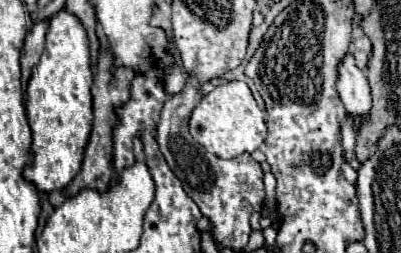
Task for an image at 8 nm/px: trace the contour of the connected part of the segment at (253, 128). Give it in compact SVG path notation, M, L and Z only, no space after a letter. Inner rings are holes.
M225 82L215 86L207 96L201 98L189 120L191 136L211 154L219 158L235 158L243 152L253 152L265 138L263 112L257 106L249 86L245 82Z

